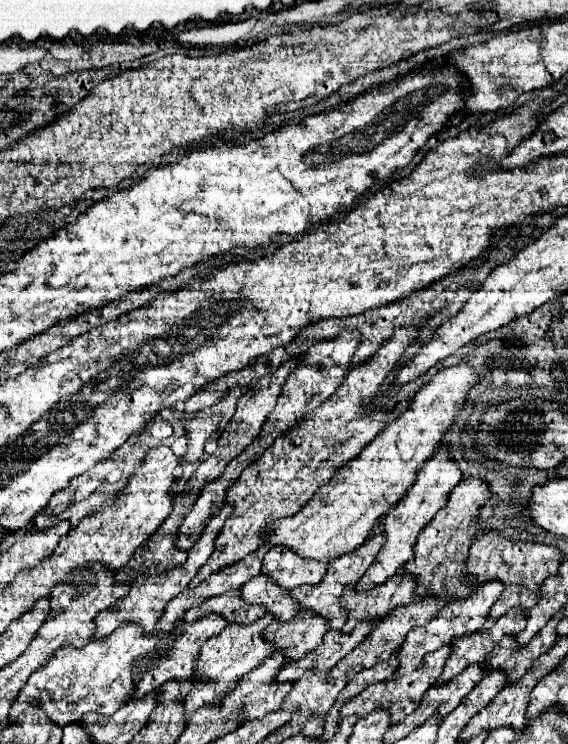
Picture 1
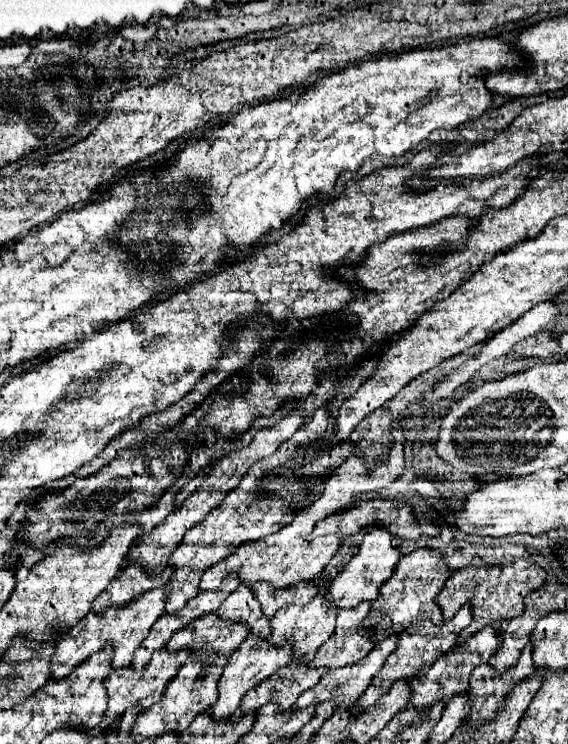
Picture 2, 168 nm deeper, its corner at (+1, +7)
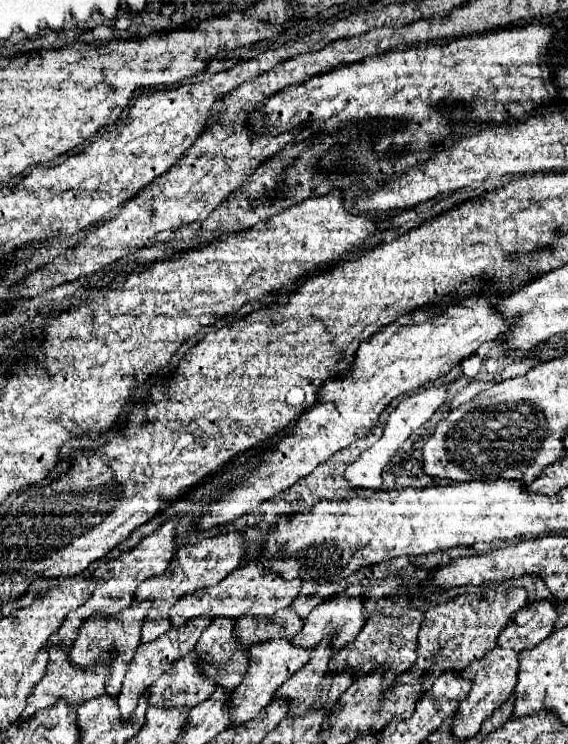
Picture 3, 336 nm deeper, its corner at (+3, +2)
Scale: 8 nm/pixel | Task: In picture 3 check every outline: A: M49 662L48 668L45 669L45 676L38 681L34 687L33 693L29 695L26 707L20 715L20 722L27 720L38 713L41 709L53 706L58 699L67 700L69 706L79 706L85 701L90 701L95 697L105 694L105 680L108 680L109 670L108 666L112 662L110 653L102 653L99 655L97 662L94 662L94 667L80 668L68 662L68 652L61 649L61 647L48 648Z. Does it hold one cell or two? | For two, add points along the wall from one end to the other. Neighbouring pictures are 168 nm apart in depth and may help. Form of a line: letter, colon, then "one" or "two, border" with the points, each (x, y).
A: one

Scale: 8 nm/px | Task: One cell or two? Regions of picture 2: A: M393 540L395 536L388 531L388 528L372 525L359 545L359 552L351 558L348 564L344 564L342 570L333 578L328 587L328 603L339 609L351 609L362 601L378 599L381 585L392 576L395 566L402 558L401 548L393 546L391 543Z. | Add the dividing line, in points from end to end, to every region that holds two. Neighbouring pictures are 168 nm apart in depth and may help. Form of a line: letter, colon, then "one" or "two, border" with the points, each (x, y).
A: one

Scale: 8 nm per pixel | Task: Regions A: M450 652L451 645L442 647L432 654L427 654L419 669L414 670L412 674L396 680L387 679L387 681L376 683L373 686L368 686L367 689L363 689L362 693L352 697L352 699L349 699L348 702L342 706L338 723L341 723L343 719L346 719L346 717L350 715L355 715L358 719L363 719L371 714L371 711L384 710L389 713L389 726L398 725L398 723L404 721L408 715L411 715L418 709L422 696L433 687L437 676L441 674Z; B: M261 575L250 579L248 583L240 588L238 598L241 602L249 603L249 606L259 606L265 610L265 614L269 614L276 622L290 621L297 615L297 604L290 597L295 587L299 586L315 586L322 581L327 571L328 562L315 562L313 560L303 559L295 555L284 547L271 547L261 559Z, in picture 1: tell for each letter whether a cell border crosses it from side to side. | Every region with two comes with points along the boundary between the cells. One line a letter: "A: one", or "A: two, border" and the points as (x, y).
A: one
B: two, border (261, 574), (264, 574), (282, 589), (290, 591)

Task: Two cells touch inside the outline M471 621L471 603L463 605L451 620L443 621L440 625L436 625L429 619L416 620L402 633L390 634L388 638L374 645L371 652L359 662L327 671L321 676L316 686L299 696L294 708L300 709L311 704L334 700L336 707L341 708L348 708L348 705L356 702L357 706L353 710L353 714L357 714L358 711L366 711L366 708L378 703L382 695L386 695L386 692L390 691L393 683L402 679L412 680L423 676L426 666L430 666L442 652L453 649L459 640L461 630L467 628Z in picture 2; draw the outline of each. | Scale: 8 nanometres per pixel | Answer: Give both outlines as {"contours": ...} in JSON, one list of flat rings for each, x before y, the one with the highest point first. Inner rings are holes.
{"contours":[[[471,603,463,605,451,620,443,621,440,625,436,625,429,619,416,620,414,624,411,624,409,628,400,633,399,643,397,643,393,653,389,654,387,660,384,660,379,673,375,673,363,695,358,697,353,714,357,714,358,711,366,711,366,708,371,707,372,704,378,703,382,695,386,695,386,692,390,691,393,683,402,679,412,680,418,678,418,676,423,676,426,666,430,666,432,661,437,659,442,652,453,649,458,642,457,640,459,640,461,630,467,628,471,621]],[[400,633,390,634,388,638,385,638,365,656,365,658,359,660,355,664,342,666,335,670,327,671,316,686,306,690,296,700,294,708,305,708,311,704,321,703,323,701,334,700,336,707,348,708,348,705,357,702,358,697,363,695,363,692,368,687,368,683,373,679,375,673,379,673,379,669,382,668,384,660,387,660,389,654,393,653,397,643,399,643]]]}

